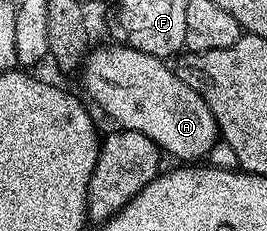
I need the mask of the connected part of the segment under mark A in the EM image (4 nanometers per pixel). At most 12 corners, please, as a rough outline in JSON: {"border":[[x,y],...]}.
{"border":[[89,50],[83,94],[176,161],[218,142],[210,105],[163,59]]}

